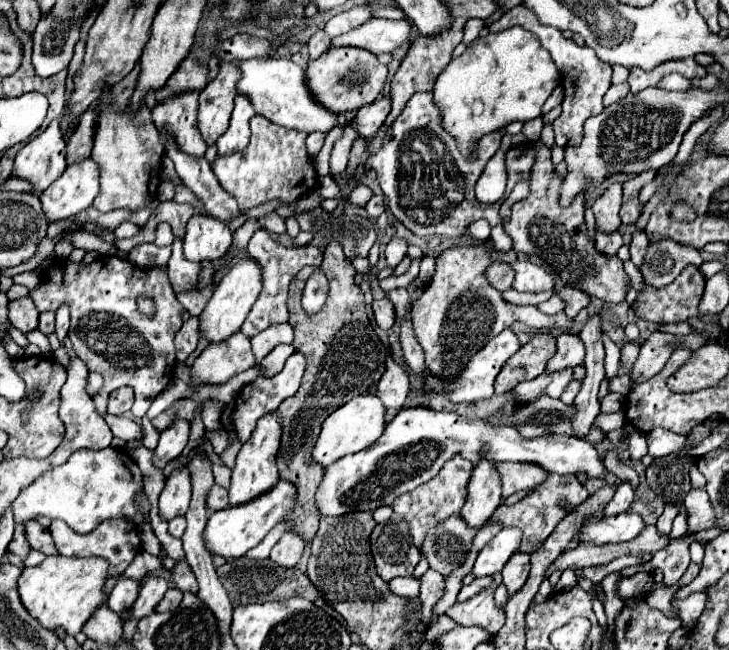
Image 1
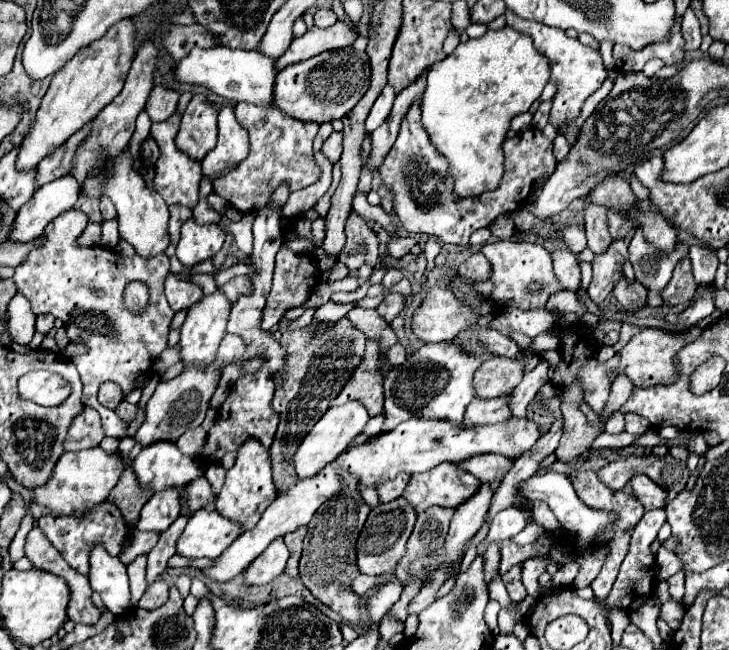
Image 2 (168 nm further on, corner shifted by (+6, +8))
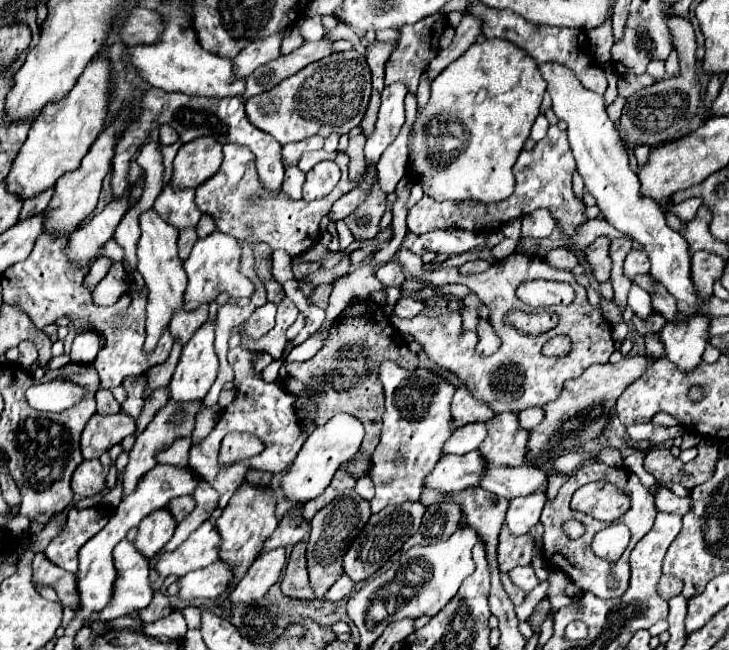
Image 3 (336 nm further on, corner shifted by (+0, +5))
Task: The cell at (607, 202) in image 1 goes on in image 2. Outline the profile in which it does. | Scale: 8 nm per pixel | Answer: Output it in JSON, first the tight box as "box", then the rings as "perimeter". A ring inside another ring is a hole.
{"box":[584,205,612,253],"perimeter":[[[588,205],[584,213],[586,221],[586,237],[592,253],[602,253],[612,243],[608,223],[606,223],[606,207],[604,205]]]}

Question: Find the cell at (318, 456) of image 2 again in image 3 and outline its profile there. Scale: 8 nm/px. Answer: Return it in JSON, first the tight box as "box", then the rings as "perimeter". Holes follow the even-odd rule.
{"box":[282,414,364,504],"perimeter":[[[336,414],[326,426],[318,426],[308,436],[296,460],[290,464],[288,472],[282,478],[284,498],[292,504],[306,504],[318,498],[330,486],[336,470],[358,452],[362,438],[364,438],[364,426],[360,420],[352,418],[350,414]]]}

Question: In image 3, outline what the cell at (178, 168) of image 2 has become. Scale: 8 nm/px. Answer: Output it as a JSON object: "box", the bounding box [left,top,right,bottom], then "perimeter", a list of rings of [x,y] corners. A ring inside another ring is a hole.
{"box":[154,184,202,230],"perimeter":[[[166,184],[162,194],[156,198],[154,212],[176,230],[194,228],[202,216],[194,204],[194,190],[176,192],[170,184]]]}

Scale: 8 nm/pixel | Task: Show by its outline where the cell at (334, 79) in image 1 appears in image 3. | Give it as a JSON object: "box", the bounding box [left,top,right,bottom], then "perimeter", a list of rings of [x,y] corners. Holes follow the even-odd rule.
{"box":[246,50,370,146],"perimeter":[[[356,50],[330,54],[298,74],[286,78],[270,92],[262,92],[246,102],[246,116],[258,130],[276,138],[282,146],[310,138],[314,134],[326,138],[330,134],[348,134],[362,122],[370,100],[370,68],[366,58]]]}

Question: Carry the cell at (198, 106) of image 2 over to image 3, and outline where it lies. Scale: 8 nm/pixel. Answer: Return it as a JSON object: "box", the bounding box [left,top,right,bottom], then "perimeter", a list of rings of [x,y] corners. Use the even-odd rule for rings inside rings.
{"box":[170,138,222,190],"perimeter":[[[198,138],[180,146],[174,158],[174,174],[170,184],[176,190],[196,188],[212,178],[222,164],[222,144],[214,138]]]}

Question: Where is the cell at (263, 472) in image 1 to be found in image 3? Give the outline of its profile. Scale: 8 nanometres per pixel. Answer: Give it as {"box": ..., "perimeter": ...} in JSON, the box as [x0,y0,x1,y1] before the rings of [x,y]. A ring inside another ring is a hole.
{"box":[214,482,278,606],"perimeter":[[[248,482],[244,486],[238,488],[238,492],[234,494],[234,498],[230,500],[230,504],[224,508],[222,516],[216,520],[216,530],[222,538],[222,544],[220,544],[220,560],[226,562],[232,570],[234,570],[234,580],[230,582],[230,586],[226,588],[224,594],[220,594],[216,600],[214,600],[214,606],[222,606],[222,602],[230,596],[230,592],[236,588],[236,584],[244,578],[244,574],[248,572],[248,568],[252,566],[252,562],[260,556],[266,540],[272,536],[272,532],[276,530],[278,526],[278,520],[274,516],[274,508],[276,508],[276,502],[274,502],[274,490],[268,488],[254,488],[250,486]]]}

